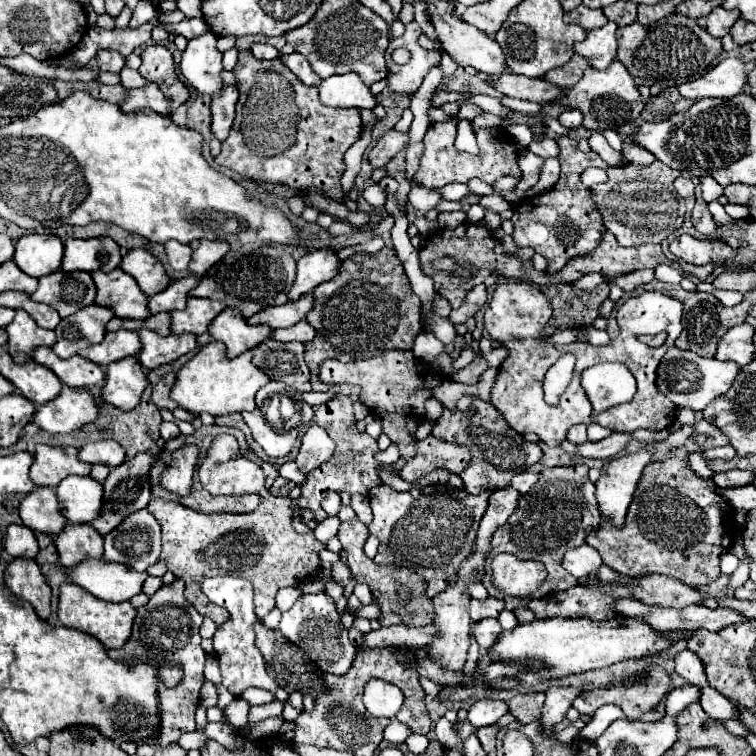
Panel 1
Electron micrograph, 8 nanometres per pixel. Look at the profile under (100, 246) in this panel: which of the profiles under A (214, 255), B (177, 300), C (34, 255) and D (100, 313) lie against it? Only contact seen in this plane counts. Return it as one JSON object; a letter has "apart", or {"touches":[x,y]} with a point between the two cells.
{"A":"apart","B":"apart","C":{"touches":[63,254]},"D":"apart"}

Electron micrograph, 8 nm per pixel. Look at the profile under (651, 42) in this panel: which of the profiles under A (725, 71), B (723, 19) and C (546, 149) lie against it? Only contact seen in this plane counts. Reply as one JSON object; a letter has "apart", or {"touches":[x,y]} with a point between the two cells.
{"A":{"touches":[696,78]},"B":{"touches":[706,30]},"C":"apart"}

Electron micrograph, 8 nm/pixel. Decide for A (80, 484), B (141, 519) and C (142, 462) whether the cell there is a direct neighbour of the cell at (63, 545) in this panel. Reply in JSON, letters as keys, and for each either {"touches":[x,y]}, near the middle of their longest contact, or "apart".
{"A":{"touches":[79,523]},"B":{"touches":[103,546]},"C":{"touches":[96,529]}}

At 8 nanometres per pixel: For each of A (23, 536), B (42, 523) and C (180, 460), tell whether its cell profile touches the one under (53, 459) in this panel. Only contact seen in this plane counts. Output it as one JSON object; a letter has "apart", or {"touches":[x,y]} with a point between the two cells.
{"A":"apart","B":{"touches":[45,486]},"C":"apart"}

